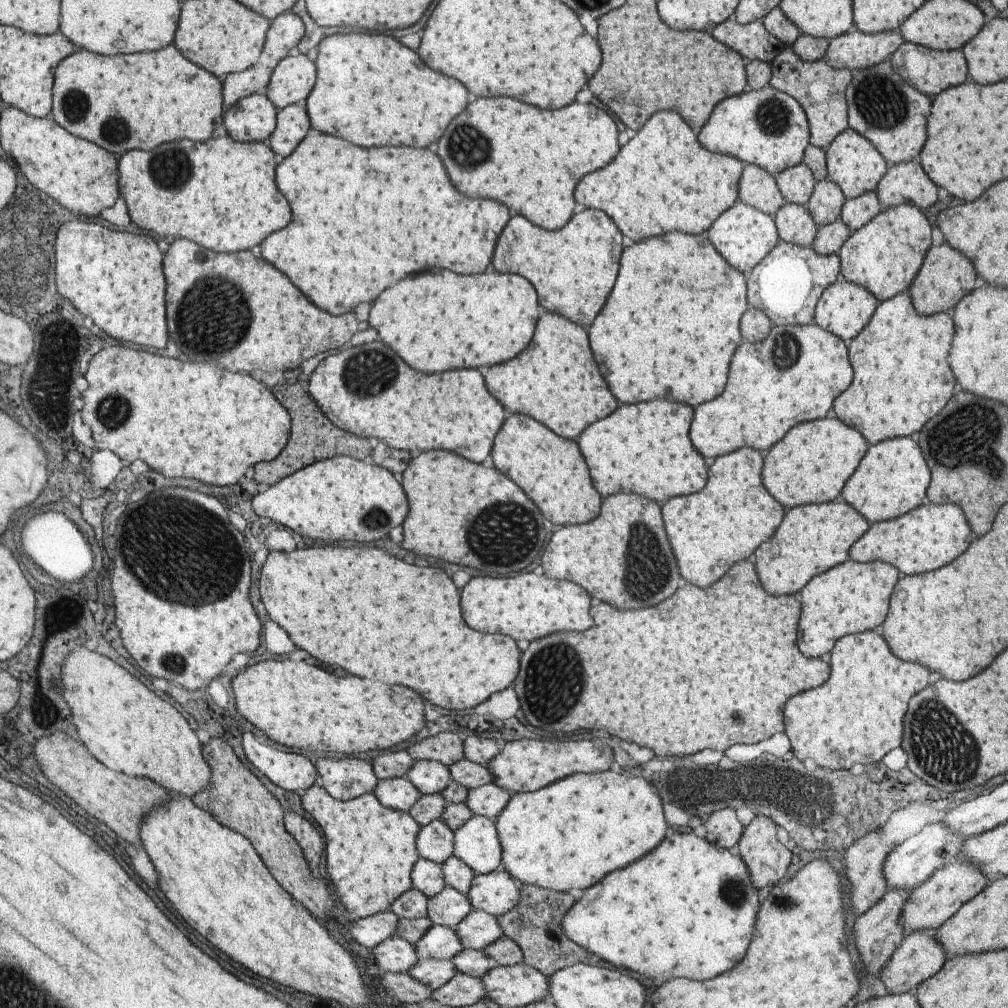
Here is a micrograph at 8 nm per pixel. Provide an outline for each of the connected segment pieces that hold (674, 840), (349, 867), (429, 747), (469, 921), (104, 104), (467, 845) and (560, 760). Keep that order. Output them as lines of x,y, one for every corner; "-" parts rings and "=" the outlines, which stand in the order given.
674,833
670,838
665,839
655,851
644,856
643,859
630,864
627,868
613,871
600,883
584,891
584,896
578,902
575,902
575,907
564,916
562,926
563,932
575,944
587,949
591,954
597,955
600,959
604,959
614,966
628,968
628,971
638,972
642,976
652,978
657,985
662,985
670,979
683,977
705,982
720,976
726,970
732,970
747,955
751,941
754,939
755,925
760,906
758,890
756,890
755,885
752,883
750,870
747,868
743,858
739,856
738,851
719,848
716,844
707,842
705,838
698,838
693,833
=
322,785
308,788
301,806
324,832
330,882
352,919
390,910
399,896
413,888
411,872
420,858
418,836
422,827
410,813
386,808
374,793
339,801
=
452,731
438,733
407,748
408,754
416,760
440,761
448,767
465,758
463,740
=
474,908
466,919
457,924
456,929
464,949
484,949
503,936
498,918
=
173,44
154,52
116,56
76,49
55,70
54,107
51,110
53,119
74,136
92,141
117,156
134,149
150,150
162,142
186,139
206,142
224,122
225,110
222,82
215,73
188,60
=
473,815
454,836
454,854
476,875
488,874
503,865
503,846
499,830
490,817
=
520,739
508,741
504,748
490,762
488,772
493,775
493,783
502,789
507,789
511,794
538,791
556,783
575,773
602,773
608,771
614,762
614,753
611,746
596,746
593,740
534,740

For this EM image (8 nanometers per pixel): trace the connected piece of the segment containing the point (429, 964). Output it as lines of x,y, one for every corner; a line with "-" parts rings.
419,959
419,962
408,972
416,982
428,986
433,991
450,982
457,973
451,959

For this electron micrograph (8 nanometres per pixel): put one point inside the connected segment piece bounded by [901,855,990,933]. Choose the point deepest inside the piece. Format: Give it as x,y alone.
932,904

